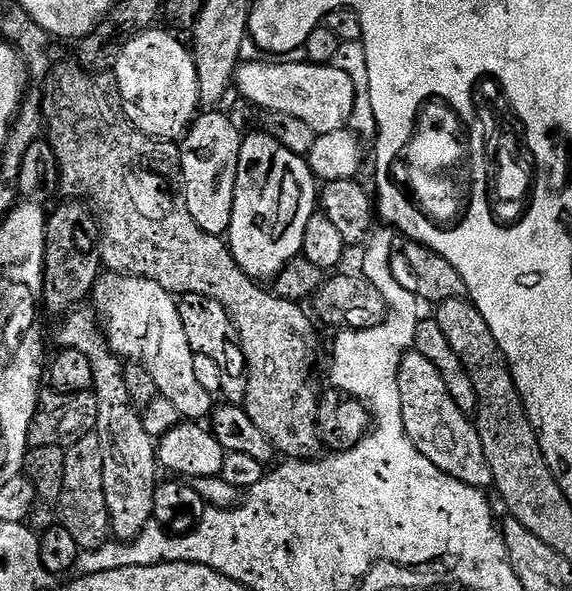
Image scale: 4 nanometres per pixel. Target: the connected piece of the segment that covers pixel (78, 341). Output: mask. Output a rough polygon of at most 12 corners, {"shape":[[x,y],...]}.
{"shape":[[77,308],[57,347],[94,368],[94,433],[110,530],[130,542],[154,512],[158,446],[126,392],[97,315]]}

